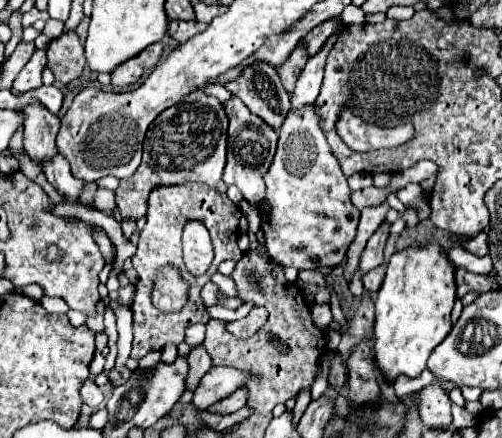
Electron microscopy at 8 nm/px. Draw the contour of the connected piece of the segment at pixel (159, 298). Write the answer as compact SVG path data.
M164 266L156 270L152 288L152 304L160 312L178 312L188 300L188 282L180 276L176 266Z

